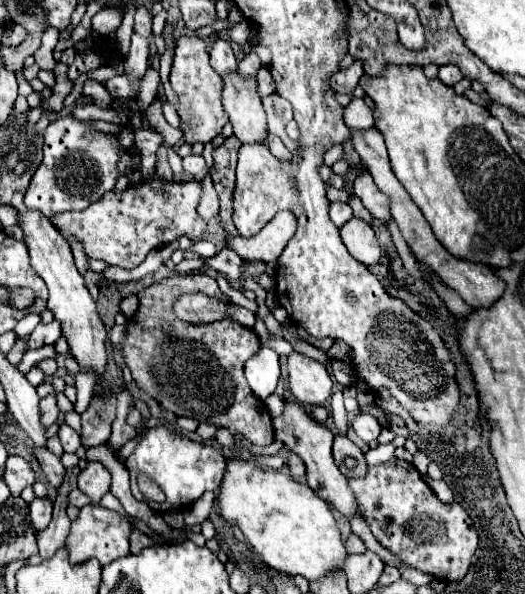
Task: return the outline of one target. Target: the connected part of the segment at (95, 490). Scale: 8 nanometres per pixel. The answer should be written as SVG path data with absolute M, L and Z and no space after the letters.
M89 463L79 475L79 489L91 497L93 505L99 505L101 497L109 491L111 475L101 463Z

